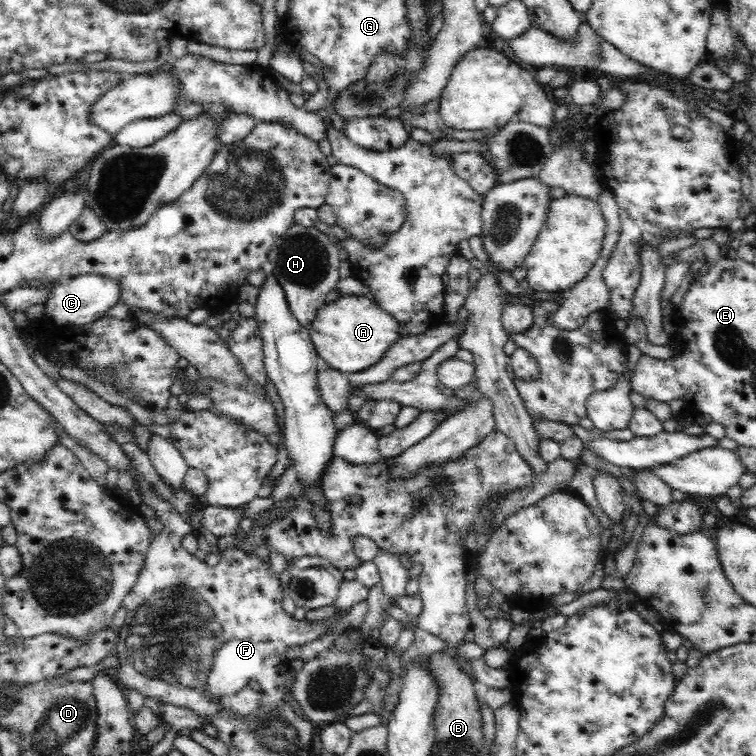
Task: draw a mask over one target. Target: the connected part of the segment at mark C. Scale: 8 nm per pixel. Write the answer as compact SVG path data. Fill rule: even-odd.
M87 274L75 276L67 282L54 284L44 284L30 280L23 287L43 290L48 285L47 299L45 300L46 311L44 317L51 324L61 324L61 326L82 326L98 320L108 314L109 310L120 302L120 283L114 279L99 274Z

